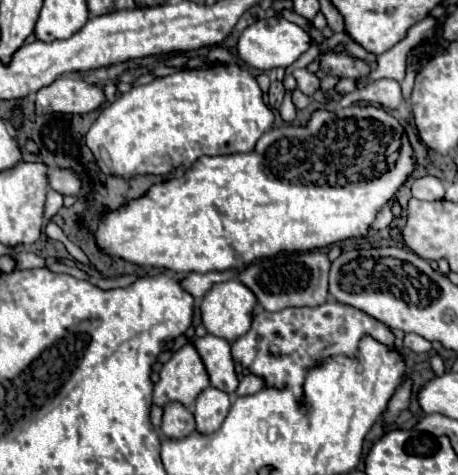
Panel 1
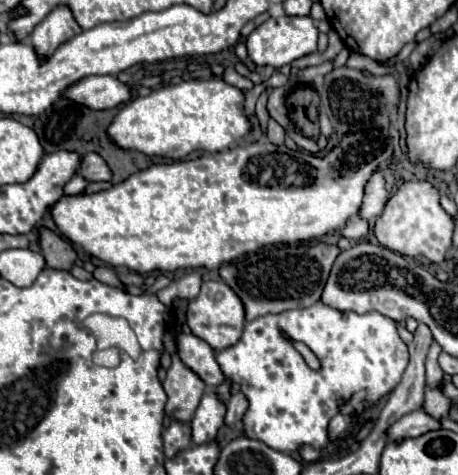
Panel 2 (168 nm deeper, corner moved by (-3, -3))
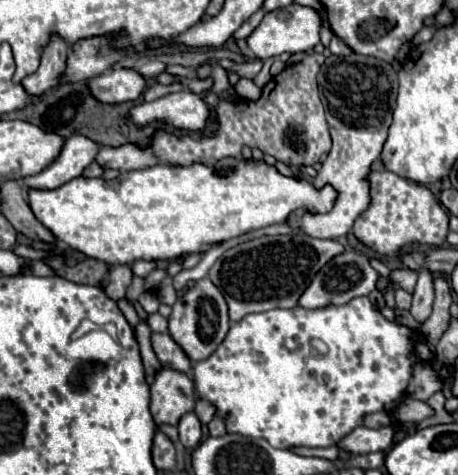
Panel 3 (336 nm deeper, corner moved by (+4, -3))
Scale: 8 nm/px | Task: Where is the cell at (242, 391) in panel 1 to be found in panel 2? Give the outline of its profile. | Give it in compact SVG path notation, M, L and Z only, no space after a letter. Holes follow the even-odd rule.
M242 391L232 393L232 397L230 397L230 401L228 401L226 425L228 425L228 427L232 427L236 421L240 421L246 409L248 409L248 399L244 399L244 393L242 393Z

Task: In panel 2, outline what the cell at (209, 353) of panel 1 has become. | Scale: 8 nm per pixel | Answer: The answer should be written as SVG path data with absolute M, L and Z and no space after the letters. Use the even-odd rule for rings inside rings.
M180 335L178 337L178 357L186 367L190 367L206 385L222 385L224 373L216 363L216 351L204 343L204 339L196 335Z

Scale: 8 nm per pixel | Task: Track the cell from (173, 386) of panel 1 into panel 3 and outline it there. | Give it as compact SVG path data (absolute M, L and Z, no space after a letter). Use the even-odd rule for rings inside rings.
M161 369L151 385L151 415L157 425L177 425L195 407L195 389L189 375Z

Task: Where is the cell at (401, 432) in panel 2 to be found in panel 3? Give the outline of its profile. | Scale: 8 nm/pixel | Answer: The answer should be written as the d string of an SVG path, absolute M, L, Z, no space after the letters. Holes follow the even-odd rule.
M355 427L349 435L345 435L337 447L347 453L373 453L373 451L385 451L391 447L393 441L393 427L381 427L381 429L369 429L369 427Z

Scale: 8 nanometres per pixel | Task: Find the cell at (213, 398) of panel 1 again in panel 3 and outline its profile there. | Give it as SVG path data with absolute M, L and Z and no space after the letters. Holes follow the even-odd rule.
M195 413L183 415L179 425L177 425L177 429L179 429L179 441L187 449L193 449L193 447L199 445L199 441L201 441L201 423L199 423Z

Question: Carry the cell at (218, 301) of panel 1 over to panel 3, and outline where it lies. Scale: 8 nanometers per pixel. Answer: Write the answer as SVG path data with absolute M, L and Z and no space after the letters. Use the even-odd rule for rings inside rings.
M205 277L195 283L183 297L179 297L173 305L173 311L167 319L169 323L169 335L173 341L185 351L191 363L207 359L219 343L225 339L229 331L229 317L227 317L227 303L221 295L221 291Z

